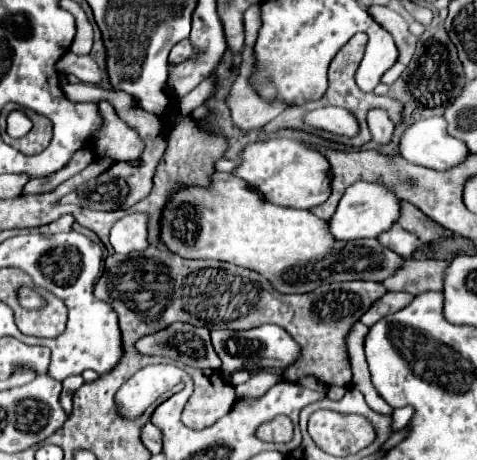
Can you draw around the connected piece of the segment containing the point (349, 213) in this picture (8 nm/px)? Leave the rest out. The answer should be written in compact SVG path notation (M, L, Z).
M359 181L347 187L341 197L335 215L329 221L331 233L337 239L361 239L361 237L379 237L389 231L393 223L399 219L399 197L383 183L383 181Z

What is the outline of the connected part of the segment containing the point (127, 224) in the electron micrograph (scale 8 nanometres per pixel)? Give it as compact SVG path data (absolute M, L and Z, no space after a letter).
M131 213L119 219L111 229L111 245L117 253L133 253L149 247L147 241L147 215Z

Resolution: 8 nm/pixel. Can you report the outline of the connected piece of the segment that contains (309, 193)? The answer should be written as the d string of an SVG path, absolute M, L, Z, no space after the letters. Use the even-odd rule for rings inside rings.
M267 139L251 143L241 153L237 167L239 177L253 185L267 201L293 209L313 209L325 203L331 195L331 165L327 157L313 147L293 139Z

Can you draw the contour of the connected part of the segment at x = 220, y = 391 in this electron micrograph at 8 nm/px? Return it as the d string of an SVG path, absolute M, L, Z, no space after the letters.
M186 367L193 379L193 395L189 397L181 421L189 429L211 427L236 401L235 389L223 381L220 371Z

